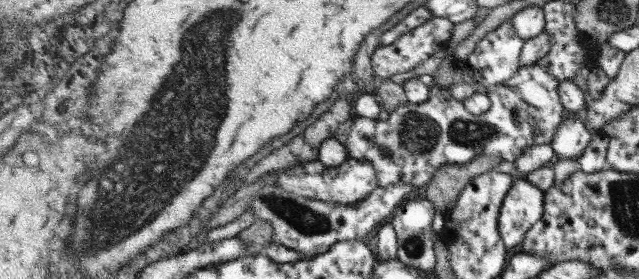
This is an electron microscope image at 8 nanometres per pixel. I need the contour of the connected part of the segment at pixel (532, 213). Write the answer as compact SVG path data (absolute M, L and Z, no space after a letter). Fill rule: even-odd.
M524 178L516 180L500 213L500 232L505 246L523 245L528 231L545 215L544 191Z

